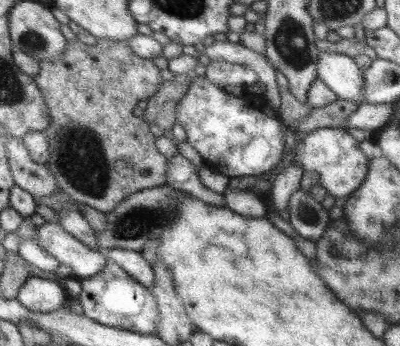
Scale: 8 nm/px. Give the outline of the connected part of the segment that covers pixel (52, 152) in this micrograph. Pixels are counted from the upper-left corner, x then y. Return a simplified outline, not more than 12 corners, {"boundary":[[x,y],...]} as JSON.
{"boundary":[[125,40],[67,41],[33,78],[60,191],[106,214],[165,184],[131,113],[161,86]]}

